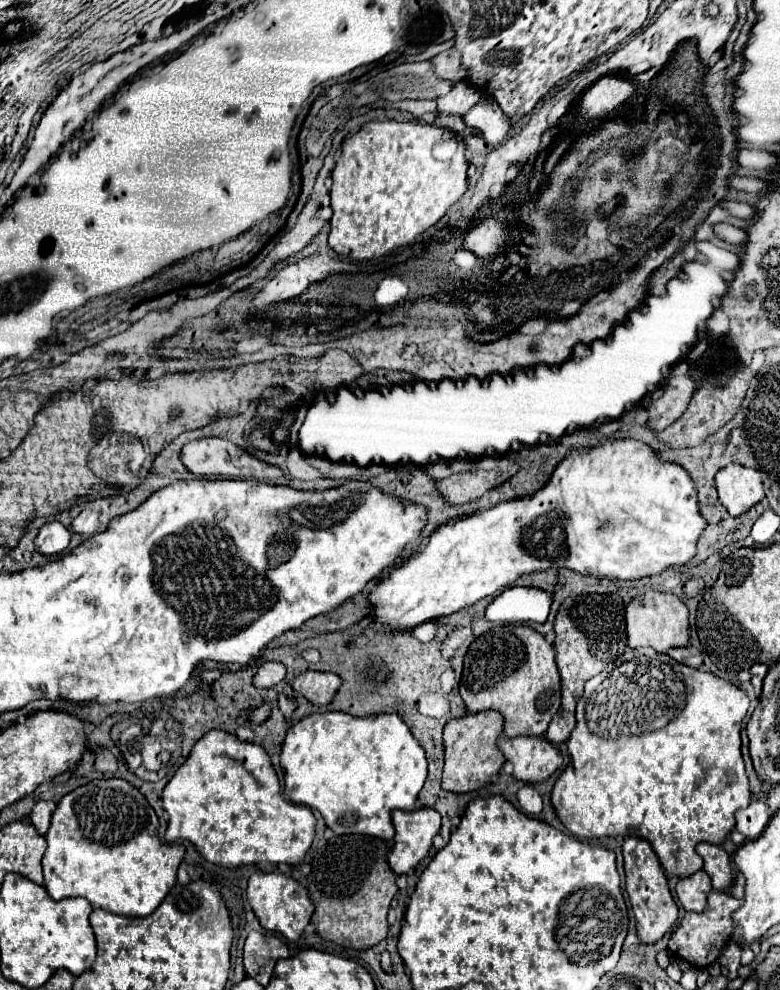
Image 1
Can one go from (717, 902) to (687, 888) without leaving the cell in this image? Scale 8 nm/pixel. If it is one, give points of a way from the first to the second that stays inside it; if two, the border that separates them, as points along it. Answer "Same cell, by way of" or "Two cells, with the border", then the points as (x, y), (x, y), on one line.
Two cells, with the border (687, 912), (705, 911), (705, 908), (707, 908), (708, 895), (713, 890)

